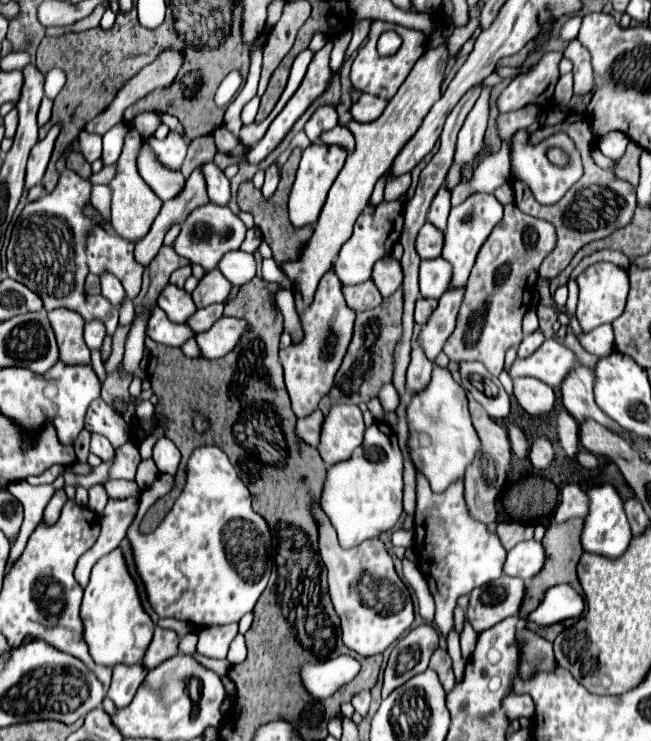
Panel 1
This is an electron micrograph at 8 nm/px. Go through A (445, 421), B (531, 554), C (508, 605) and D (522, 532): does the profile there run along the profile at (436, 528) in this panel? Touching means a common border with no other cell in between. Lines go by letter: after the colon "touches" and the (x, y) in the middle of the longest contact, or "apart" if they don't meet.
A: touches (429, 482)
B: touches (503, 562)
C: touches (484, 583)
D: touches (500, 541)

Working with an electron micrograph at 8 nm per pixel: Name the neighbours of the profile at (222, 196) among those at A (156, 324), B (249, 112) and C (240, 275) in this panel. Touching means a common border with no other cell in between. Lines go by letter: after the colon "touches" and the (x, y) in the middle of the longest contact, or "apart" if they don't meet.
A: apart
B: apart
C: apart

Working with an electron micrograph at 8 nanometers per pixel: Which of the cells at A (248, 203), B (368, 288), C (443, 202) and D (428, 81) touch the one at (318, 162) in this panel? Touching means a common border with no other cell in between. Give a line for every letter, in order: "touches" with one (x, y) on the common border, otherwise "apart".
A: touches (289, 194)
B: apart
C: apart
D: touches (329, 190)

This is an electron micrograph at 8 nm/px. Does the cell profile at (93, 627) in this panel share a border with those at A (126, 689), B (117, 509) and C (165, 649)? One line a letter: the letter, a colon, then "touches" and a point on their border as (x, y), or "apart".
A: touches (126, 664)
B: touches (95, 564)
C: touches (148, 645)

